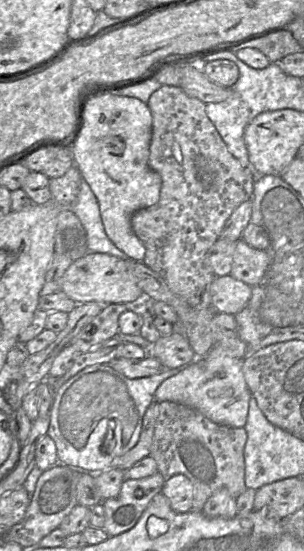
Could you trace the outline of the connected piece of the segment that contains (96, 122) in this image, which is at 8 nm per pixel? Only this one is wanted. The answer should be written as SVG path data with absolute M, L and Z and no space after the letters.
M104 93L91 97L85 105L84 124L72 147L74 165L96 196L105 232L128 258L142 261L146 249L131 226L132 215L156 204L162 178L149 167L152 114L138 98Z

